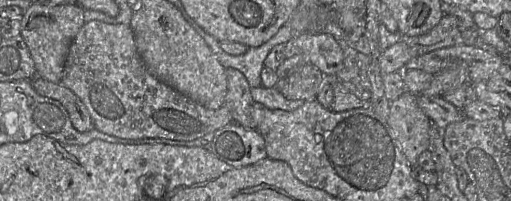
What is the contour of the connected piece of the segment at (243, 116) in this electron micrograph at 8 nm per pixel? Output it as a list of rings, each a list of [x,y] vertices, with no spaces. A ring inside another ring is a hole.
[[[226,68],[227,91],[224,106],[228,108],[232,119],[247,129],[256,129],[262,119],[264,106],[253,100],[250,86],[239,70]]]

